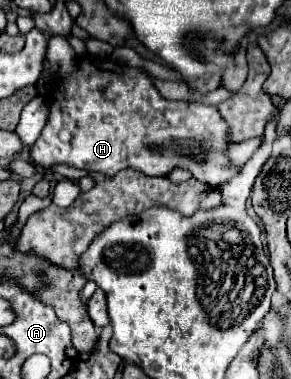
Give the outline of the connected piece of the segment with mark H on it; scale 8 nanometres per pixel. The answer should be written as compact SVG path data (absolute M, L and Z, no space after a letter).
M82 56L78 58L76 72L58 82L50 94L50 118L36 144L30 148L30 156L44 168L68 164L106 176L114 176L126 168L138 168L148 176L166 176L174 168L184 168L192 172L192 178L210 186L220 186L238 172L236 168L228 168L228 158L224 156L226 132L228 126L216 106L166 100L140 68L122 66L110 58Z

